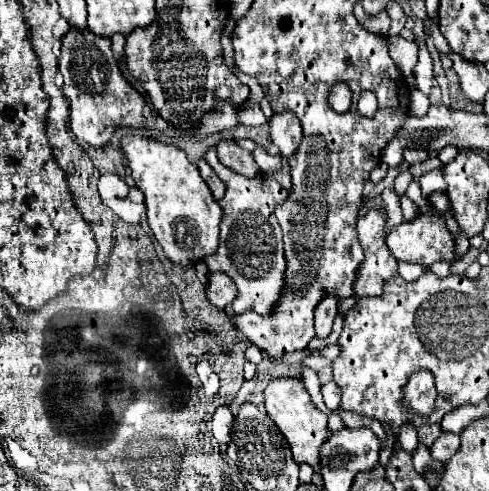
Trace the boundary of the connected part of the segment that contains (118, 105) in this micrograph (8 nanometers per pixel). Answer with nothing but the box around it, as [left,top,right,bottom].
[60,29,162,147]

